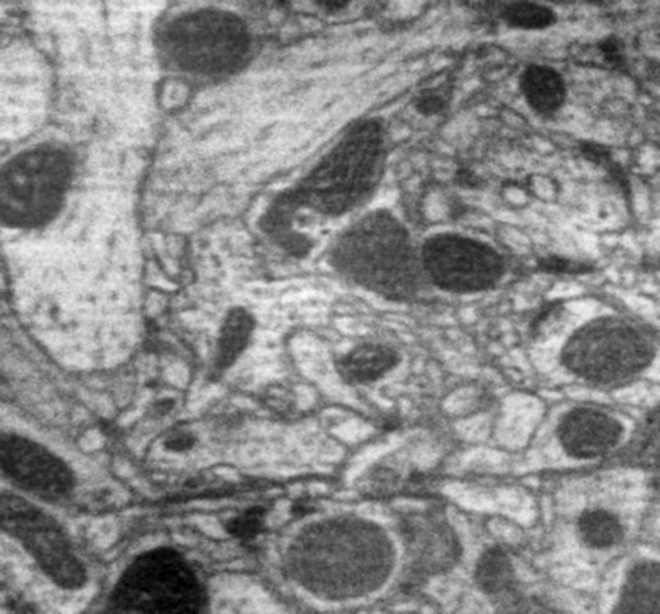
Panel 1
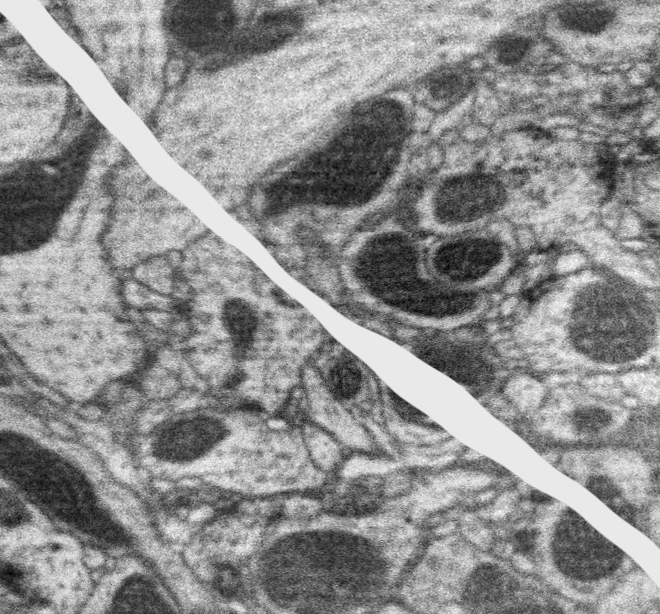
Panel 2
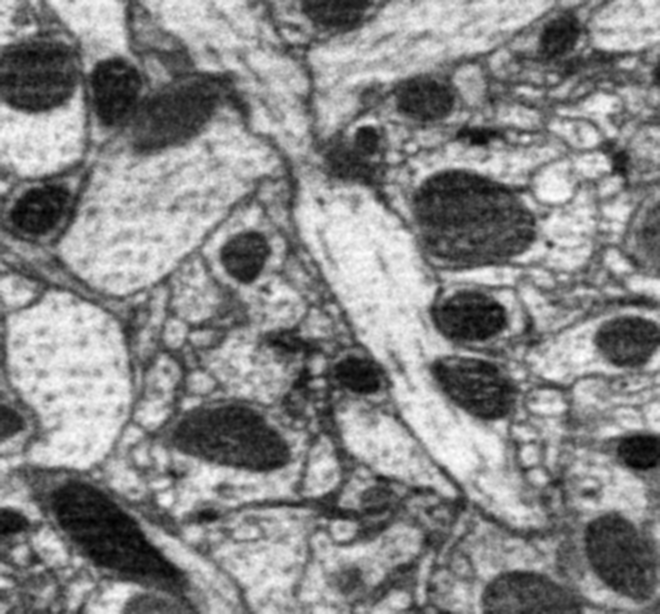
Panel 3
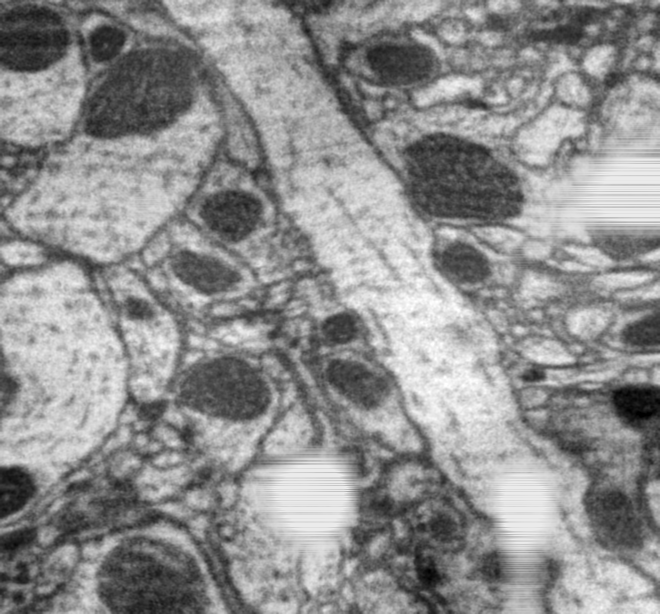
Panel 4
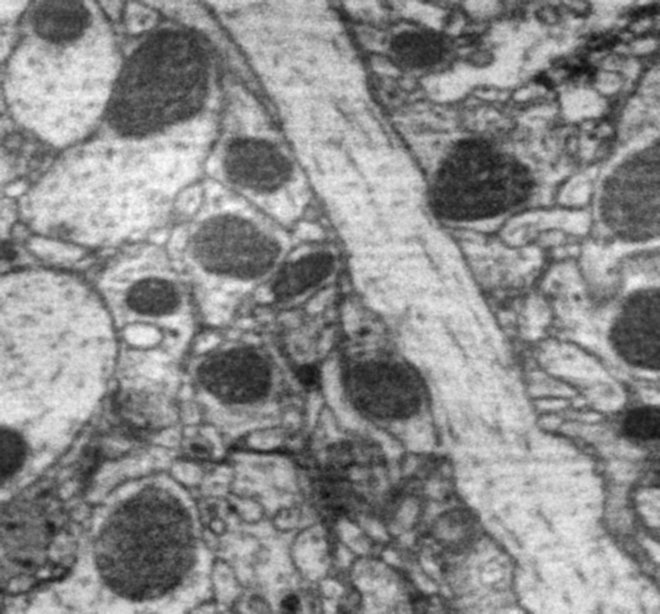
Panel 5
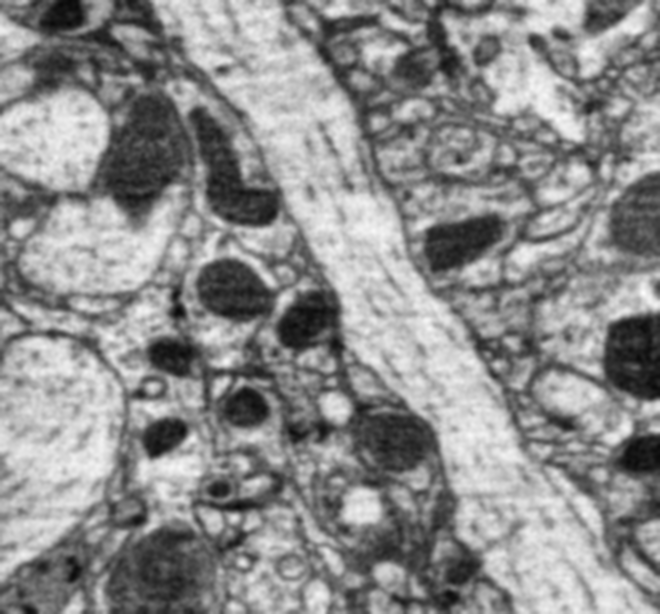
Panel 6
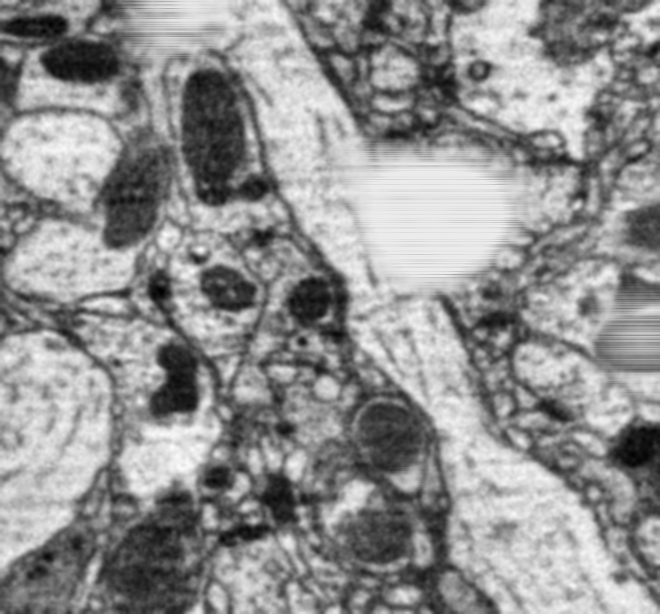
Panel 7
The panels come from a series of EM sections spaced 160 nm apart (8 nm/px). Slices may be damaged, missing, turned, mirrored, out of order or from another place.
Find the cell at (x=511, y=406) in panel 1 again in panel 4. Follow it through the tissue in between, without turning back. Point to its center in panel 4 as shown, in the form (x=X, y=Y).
(x=546, y=352)

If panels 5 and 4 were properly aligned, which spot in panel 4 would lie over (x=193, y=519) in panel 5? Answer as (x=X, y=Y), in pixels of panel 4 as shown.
(x=204, y=552)

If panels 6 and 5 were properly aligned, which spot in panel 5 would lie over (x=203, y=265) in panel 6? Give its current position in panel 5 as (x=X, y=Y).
(x=208, y=221)

